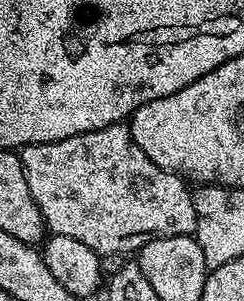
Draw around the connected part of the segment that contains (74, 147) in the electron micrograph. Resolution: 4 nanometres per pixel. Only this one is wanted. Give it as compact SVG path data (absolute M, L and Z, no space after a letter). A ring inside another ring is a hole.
M125 123L107 125L98 131L79 133L54 143L33 143L20 148L19 154L27 177L27 189L31 189L35 205L39 205L46 228L52 234L83 241L87 249L100 256L136 253L152 239L196 232L197 214L190 184L179 175L159 169L159 165L155 165L139 145L135 145Z

